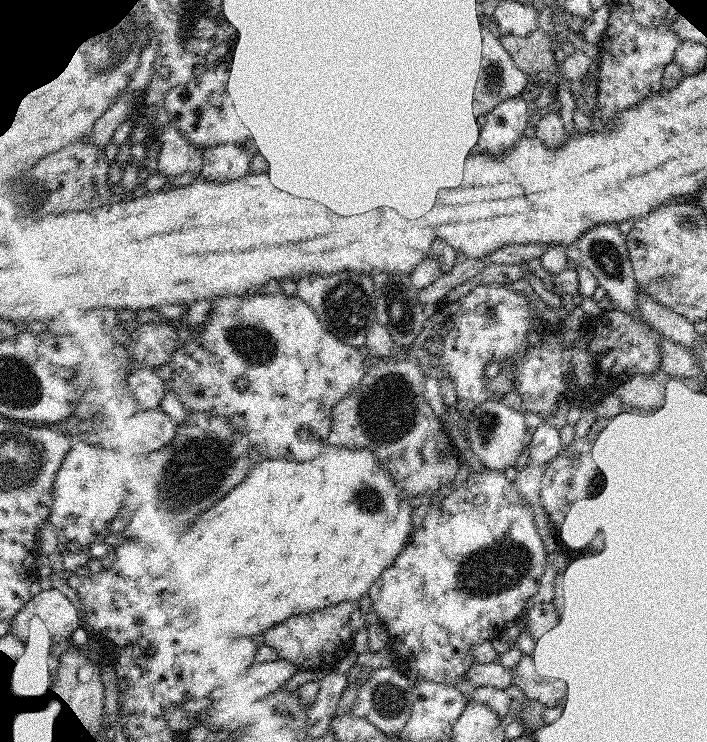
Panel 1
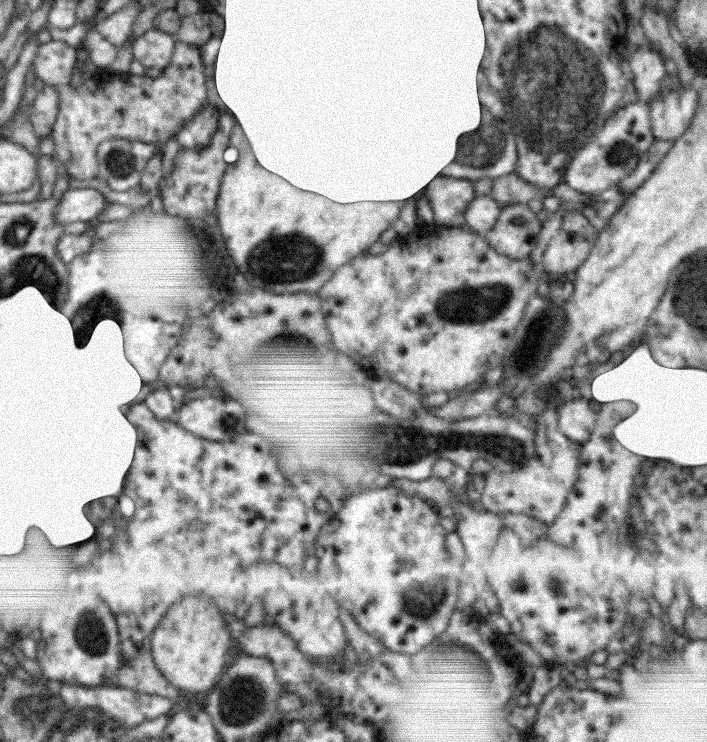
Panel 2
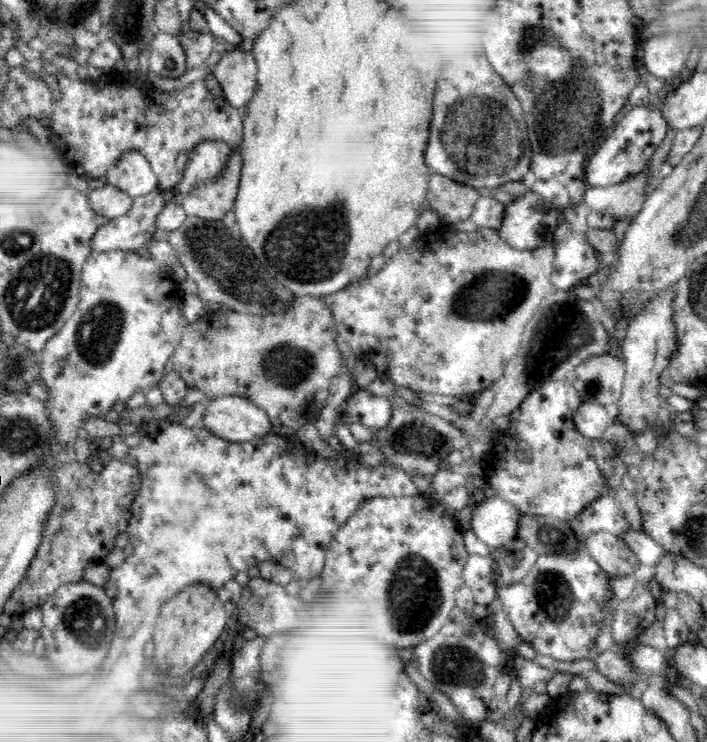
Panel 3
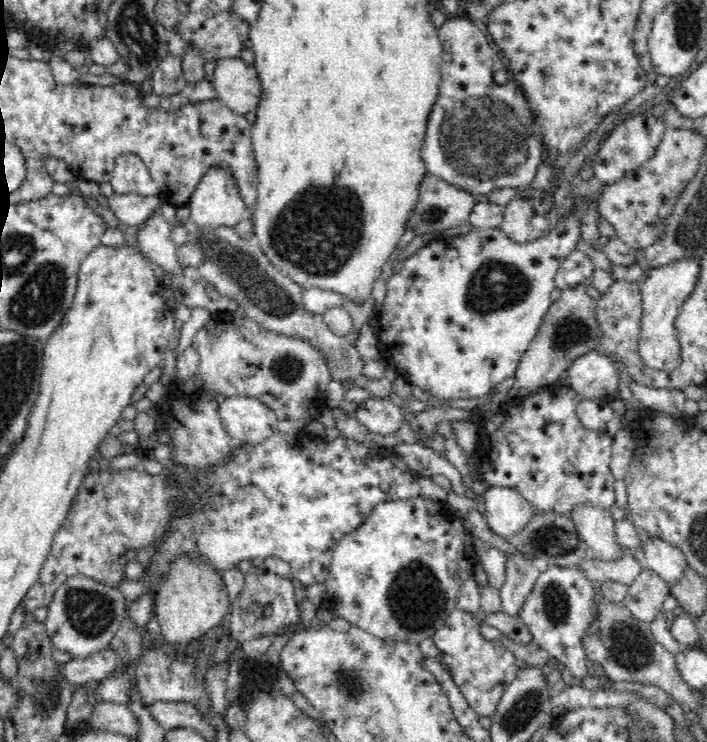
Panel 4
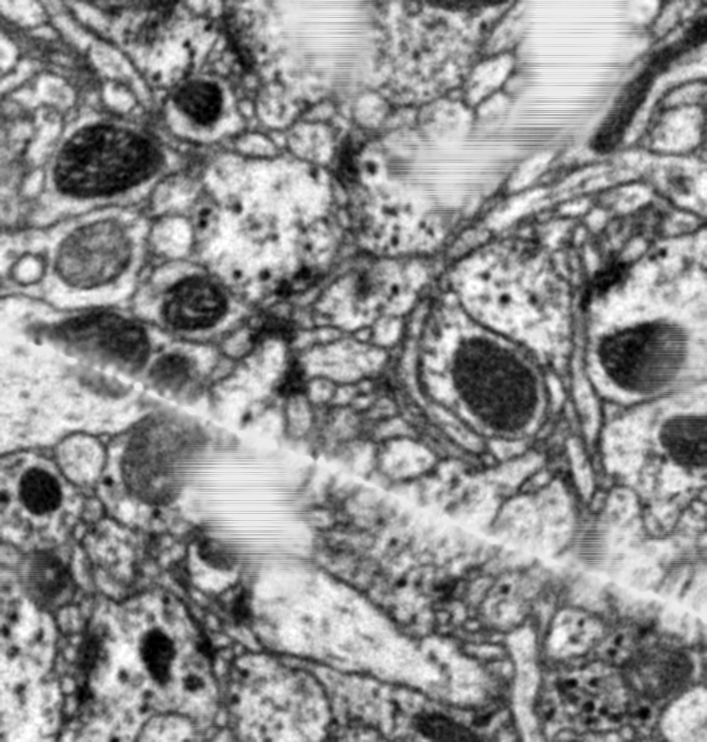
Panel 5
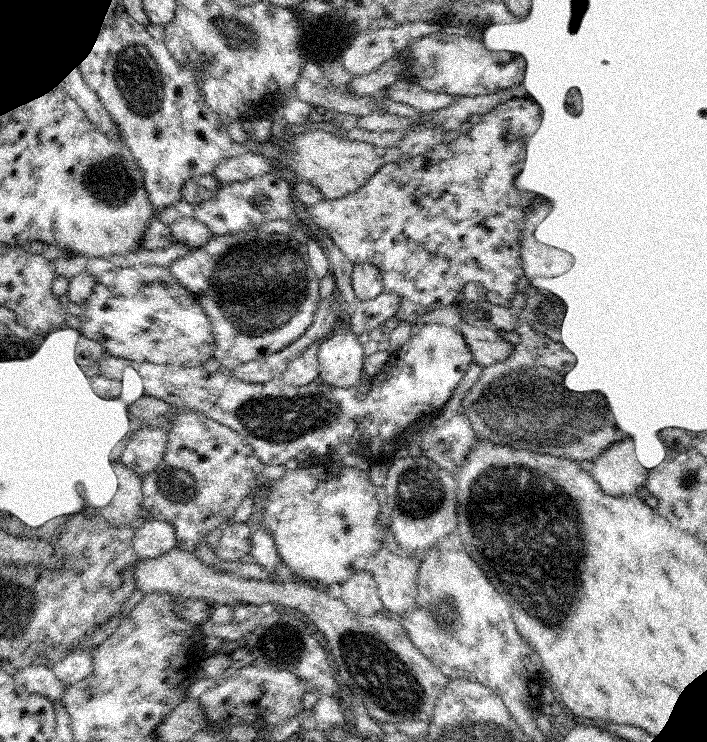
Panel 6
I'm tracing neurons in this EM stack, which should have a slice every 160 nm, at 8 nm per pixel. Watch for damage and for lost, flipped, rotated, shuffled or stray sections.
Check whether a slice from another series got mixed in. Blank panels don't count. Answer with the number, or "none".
none

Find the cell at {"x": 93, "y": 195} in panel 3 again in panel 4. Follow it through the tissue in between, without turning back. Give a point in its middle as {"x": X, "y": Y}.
{"x": 134, "y": 210}

